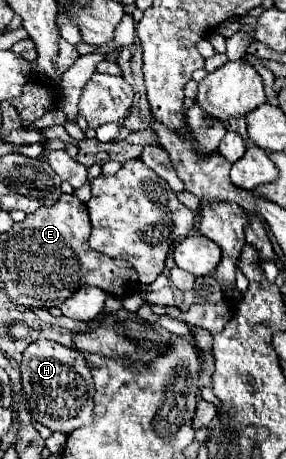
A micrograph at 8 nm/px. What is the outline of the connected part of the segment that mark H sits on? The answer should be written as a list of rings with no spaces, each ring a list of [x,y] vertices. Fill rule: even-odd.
[[[37,340],[23,352],[21,384],[27,396],[27,408],[31,416],[53,432],[71,434],[73,430],[93,422],[93,376],[85,366],[85,358],[79,350],[61,346],[51,340]]]

